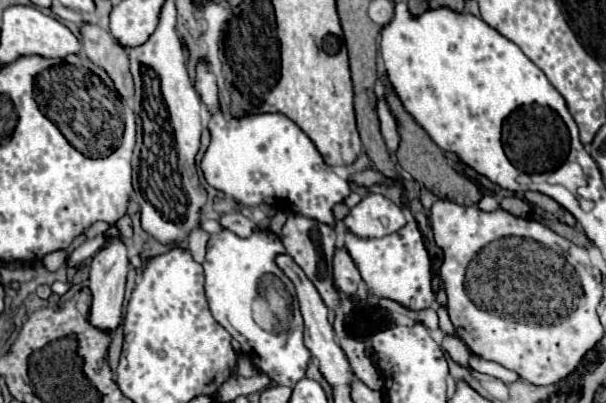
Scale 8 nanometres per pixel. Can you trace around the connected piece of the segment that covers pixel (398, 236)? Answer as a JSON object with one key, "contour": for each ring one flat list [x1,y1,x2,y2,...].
{"contour":[[412,217,400,231,386,235,382,239,360,239,352,233,346,233,346,249,374,295,394,299,408,309,426,309,436,301,436,295,432,293,430,285,430,257,424,249,422,235]]}

